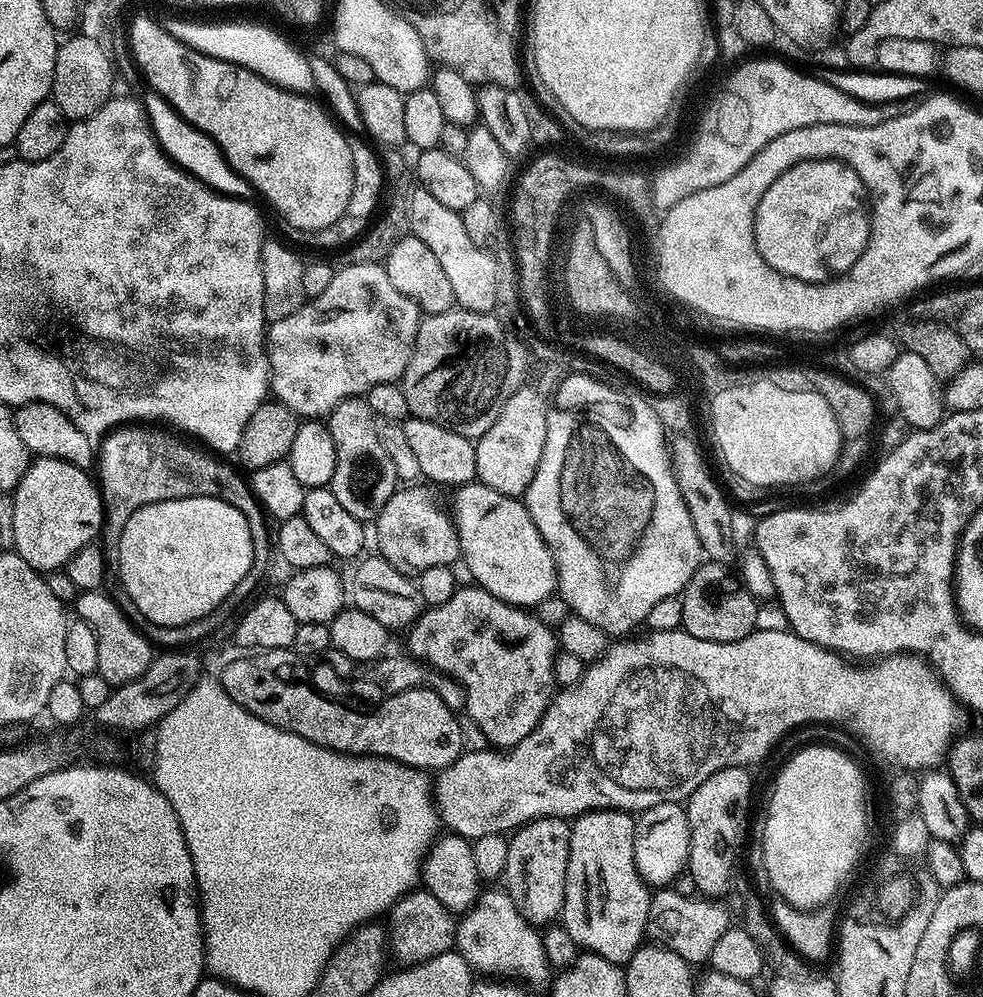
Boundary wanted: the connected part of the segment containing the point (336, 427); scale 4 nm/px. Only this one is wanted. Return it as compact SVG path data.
M348 396L338 406L334 406L326 417L330 438L334 438L334 478L330 489L334 497L342 502L354 518L363 522L371 521L386 506L386 502L398 490L398 481L394 462L386 458L382 446L378 443L378 434L374 434L374 422L370 406L364 396Z

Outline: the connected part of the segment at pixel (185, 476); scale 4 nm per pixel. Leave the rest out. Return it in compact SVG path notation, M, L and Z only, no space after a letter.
M120 426L103 437L102 443L104 445L101 448L99 445L98 468L100 464L100 476L98 475L98 487L100 489L100 500L104 504L104 523L102 525L103 543L109 549L111 549L110 547L112 547L112 550L119 549L122 530L126 526L130 514L134 514L142 506L150 506L163 500L181 500L182 498L216 498L217 500L224 500L230 506L234 506L240 511L242 518L246 518L246 522L250 526L252 549L254 550L256 559L250 566L246 578L242 578L242 582L238 582L238 586L234 586L231 595L233 601L244 599L244 601L247 601L253 595L251 592L263 582L264 575L268 572L268 559L274 556L274 544L270 539L270 528L268 532L269 521L266 519L264 509L261 508L255 496L252 495L251 483L245 477L243 480L239 476L241 473L235 467L232 469L224 461L227 459L221 458L217 453L209 450L207 447L201 446L196 442L189 442L187 439L181 438L171 431L168 431L169 433L155 432L152 428L155 427Z

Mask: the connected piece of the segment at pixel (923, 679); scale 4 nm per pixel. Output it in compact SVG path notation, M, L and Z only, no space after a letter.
M768 628L765 630L765 632L760 631L761 630L754 630L749 634L749 636L742 638L738 642L726 642L725 644L722 642L706 642L702 638L694 638L690 633L683 630L677 630L674 632L649 631L647 633L648 636L642 637L641 640L632 640L636 638L628 638L623 642L613 643L611 647L609 647L608 651L605 652L599 660L589 663L587 667L585 667L584 672L581 673L576 683L561 687L559 689L560 693L557 691L555 695L549 699L547 707L544 709L543 714L540 715L540 721L534 726L534 730L530 734L526 734L526 738L522 738L522 742L511 745L510 750L505 751L508 752L505 754L505 756L499 756L499 754L496 753L499 751L496 750L488 750L492 752L471 752L471 750L468 750L461 754L461 756L458 757L456 761L449 766L449 768L443 769L443 771L437 775L440 777L438 777L437 780L434 780L434 803L438 809L439 819L443 821L443 823L445 820L445 822L452 827L449 829L451 829L455 835L465 837L472 842L476 842L476 839L478 839L479 836L484 836L487 834L487 832L496 832L499 830L499 828L508 828L507 830L512 830L519 825L526 824L528 821L536 819L538 816L549 816L550 818L571 821L577 816L583 816L585 812L599 812L601 810L619 810L629 814L639 814L645 812L645 810L650 806L658 806L662 802L670 802L671 804L675 804L677 802L687 801L688 797L694 794L694 790L698 790L698 786L702 786L702 782L706 782L706 778L710 778L710 774L714 774L718 770L722 770L723 768L742 768L745 766L753 766L752 764L758 763L759 760L762 759L763 756L766 755L776 743L779 742L780 736L786 735L791 728L796 728L799 726L799 724L810 723L811 720L813 720L813 722L816 724L841 724L842 727L849 728L854 735L861 736L861 738L864 739L865 742L877 752L878 755L885 756L885 758L888 759L892 764L897 764L896 768L900 770L907 770L915 774L920 774L925 770L939 769L941 765L945 763L946 757L948 756L950 749L954 744L954 739L952 740L952 727L959 722L960 712L958 709L956 709L957 697L954 695L953 689L949 687L949 685L945 683L945 681L941 679L939 675L937 675L931 663L928 663L929 665L923 664L923 662L919 660L921 657L916 654L884 654L881 655L875 662L864 662L861 663L864 664L861 666L861 668L855 668L854 665L847 664L847 662L844 661L847 659L845 659L841 653L833 651L830 648L824 648L821 644L806 642L801 638L801 636L791 630L775 632L774 629Z

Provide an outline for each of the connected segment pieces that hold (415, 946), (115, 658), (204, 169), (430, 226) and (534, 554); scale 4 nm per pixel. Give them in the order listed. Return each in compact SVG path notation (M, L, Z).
M413 890L408 892L401 900L396 901L387 913L386 921L386 948L392 956L397 960L397 965L411 966L421 964L430 958L434 958L443 952L453 951L456 943L456 925L457 917L450 910L446 910L446 906L442 906L442 902L438 902L438 898L434 898L434 894L427 890Z
M107 591L80 592L74 601L75 615L94 630L98 638L98 666L96 671L113 686L134 682L152 665L154 651L148 640L124 617L124 612L107 596Z
M150 90L146 94L142 98L142 103L148 115L150 130L169 159L174 161L177 167L188 171L213 191L225 196L247 199L252 192L251 184L229 167L219 146L204 132L181 118L157 92Z
M416 186L413 187L410 198L408 226L411 235L421 239L438 258L439 265L450 281L455 303L459 307L471 312L492 312L495 309L496 299L501 299L502 296L502 273L496 269L498 261L486 250L474 246L474 241L466 235L466 226L462 226L459 211L438 202L423 186Z
M473 482L455 489L450 519L460 540L460 554L470 566L473 581L499 600L517 606L540 604L556 592L555 565L523 499L498 494Z

